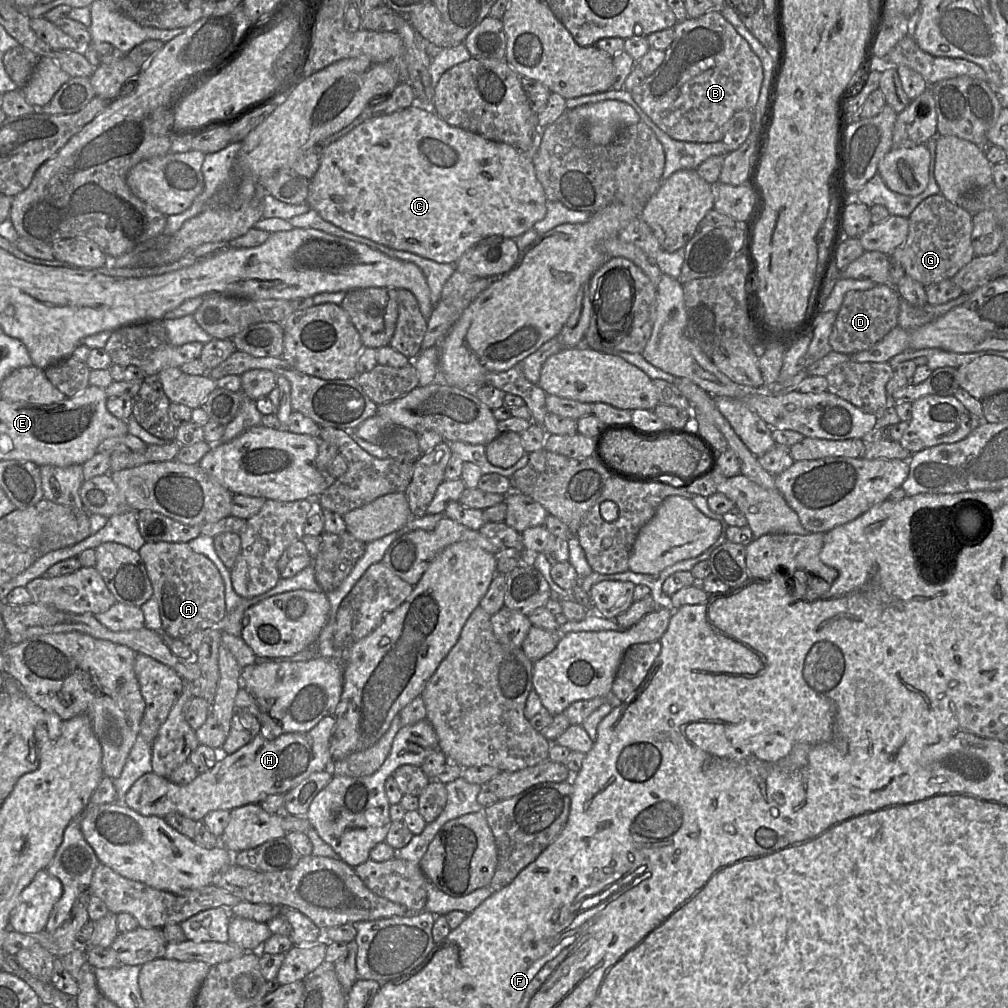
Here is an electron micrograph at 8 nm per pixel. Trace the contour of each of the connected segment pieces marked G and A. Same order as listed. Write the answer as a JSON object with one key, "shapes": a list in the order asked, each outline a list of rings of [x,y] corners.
{"shapes":[[[[942,194],[924,199],[908,217],[908,221],[906,240],[889,257],[903,267],[905,275],[922,285],[950,280],[975,257],[971,242],[972,215]]],[[[145,542],[138,553],[151,581],[162,630],[168,636],[183,641],[192,632],[222,625],[226,616],[225,584],[210,559],[193,551],[188,543]]]]}

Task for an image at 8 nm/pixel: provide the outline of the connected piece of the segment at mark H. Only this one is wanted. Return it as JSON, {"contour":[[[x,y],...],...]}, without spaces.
{"contour":[[[326,716],[307,732],[285,733],[273,740],[267,740],[259,733],[250,743],[227,755],[223,761],[216,762],[211,770],[199,774],[186,786],[176,785],[152,772],[144,774],[131,786],[122,803],[143,816],[164,818],[168,814],[178,813],[196,822],[202,822],[205,815],[211,811],[231,811],[247,804],[259,804],[270,795],[284,795],[312,773],[327,771],[333,774],[334,761],[329,747],[335,723],[334,716]]]}

